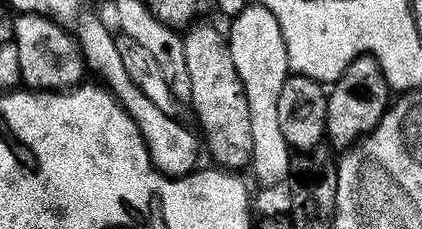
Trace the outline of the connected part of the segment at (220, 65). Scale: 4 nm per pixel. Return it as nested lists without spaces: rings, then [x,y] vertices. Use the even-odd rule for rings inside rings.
[[[197,21],[183,32],[186,65],[190,68],[190,106],[196,110],[202,143],[207,154],[208,151],[212,154],[211,162],[224,169],[247,168],[252,161],[250,105],[246,105],[242,81],[238,69],[234,69],[227,38],[218,28],[204,22]]]

